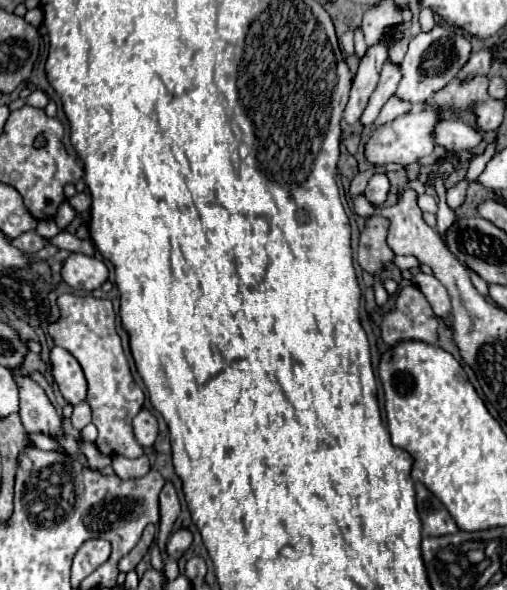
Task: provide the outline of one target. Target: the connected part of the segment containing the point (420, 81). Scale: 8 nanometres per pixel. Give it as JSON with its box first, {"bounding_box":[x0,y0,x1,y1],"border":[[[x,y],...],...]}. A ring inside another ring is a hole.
{"bounding_box":[395,26,471,104],"border":[[[435,26],[431,32],[421,32],[419,36],[411,38],[409,50],[405,54],[405,60],[401,64],[401,82],[395,92],[397,98],[411,102],[411,104],[421,104],[427,98],[431,98],[435,92],[445,88],[463,68],[463,64],[469,60],[471,54],[471,42],[455,34],[453,30],[447,30],[443,26]]]}

